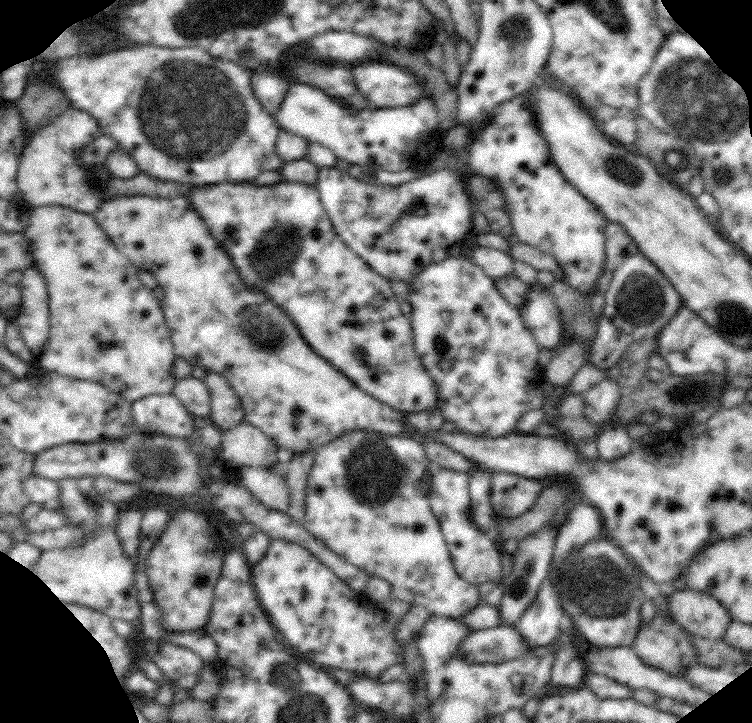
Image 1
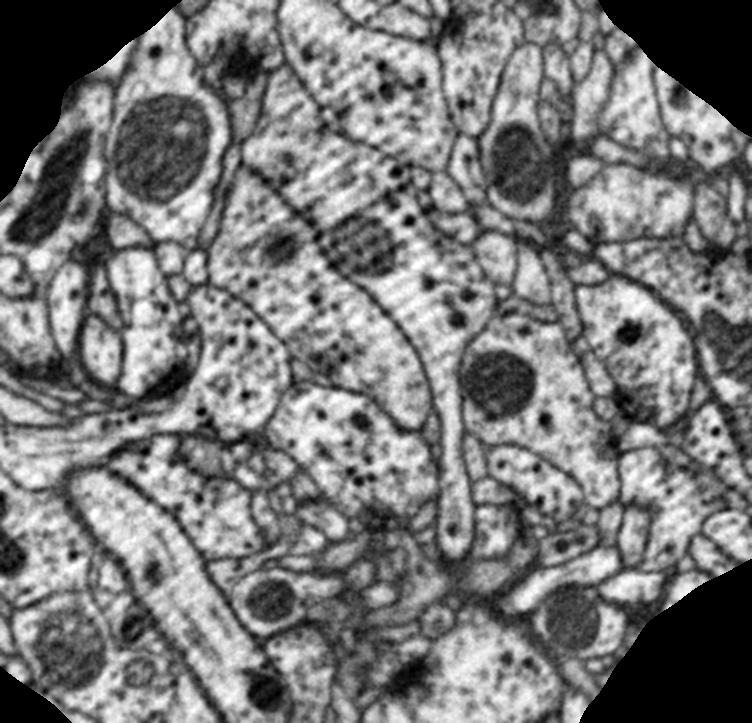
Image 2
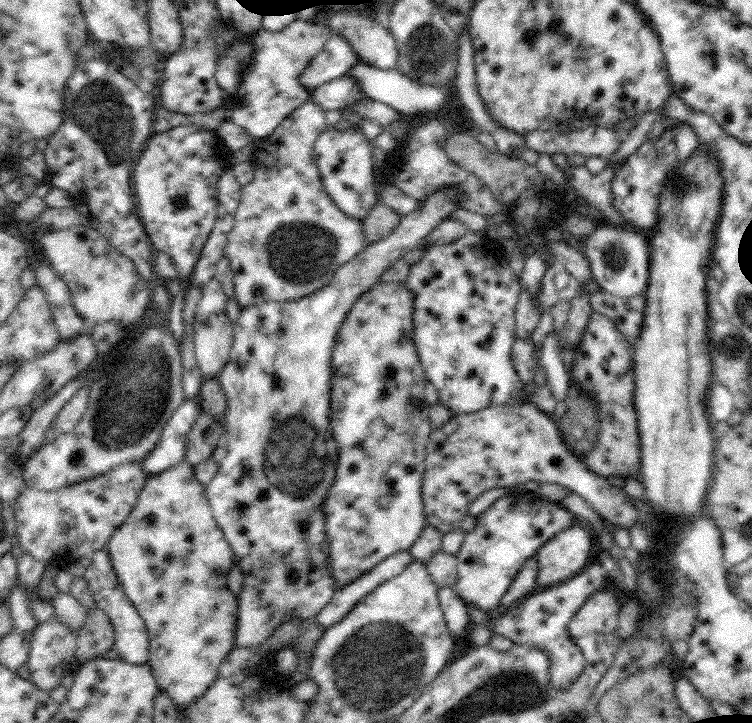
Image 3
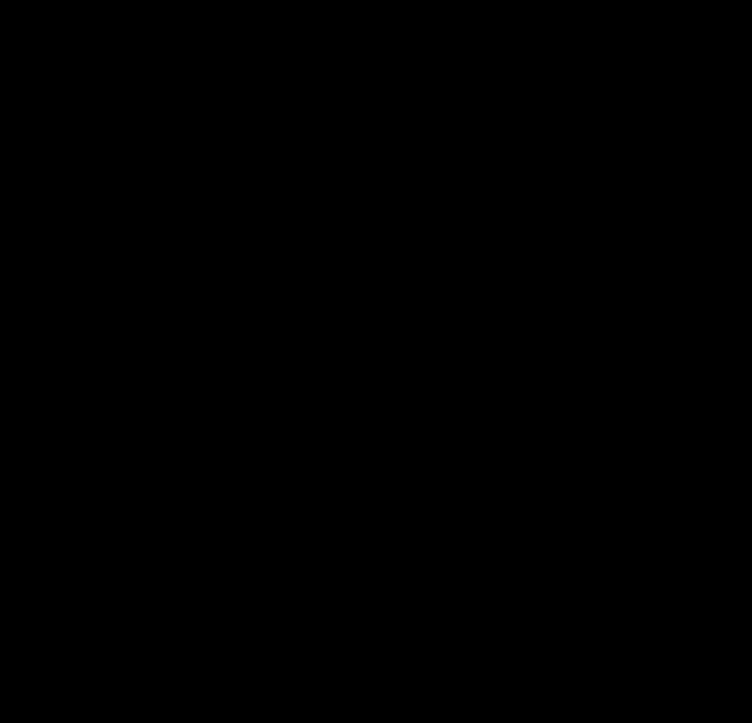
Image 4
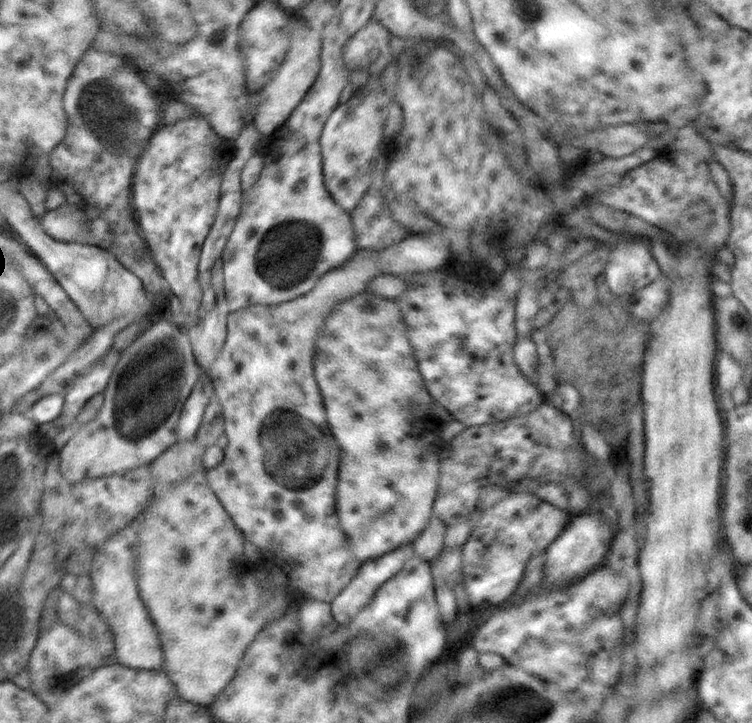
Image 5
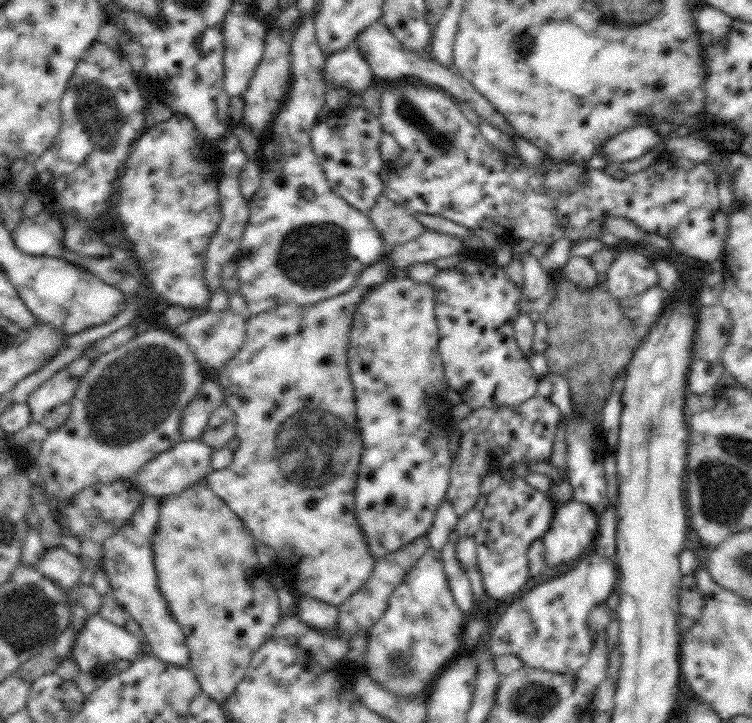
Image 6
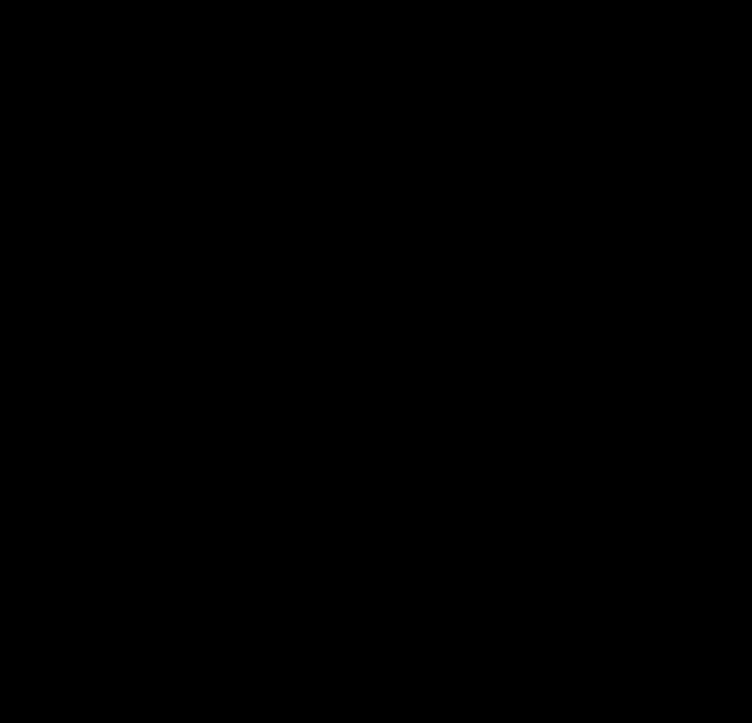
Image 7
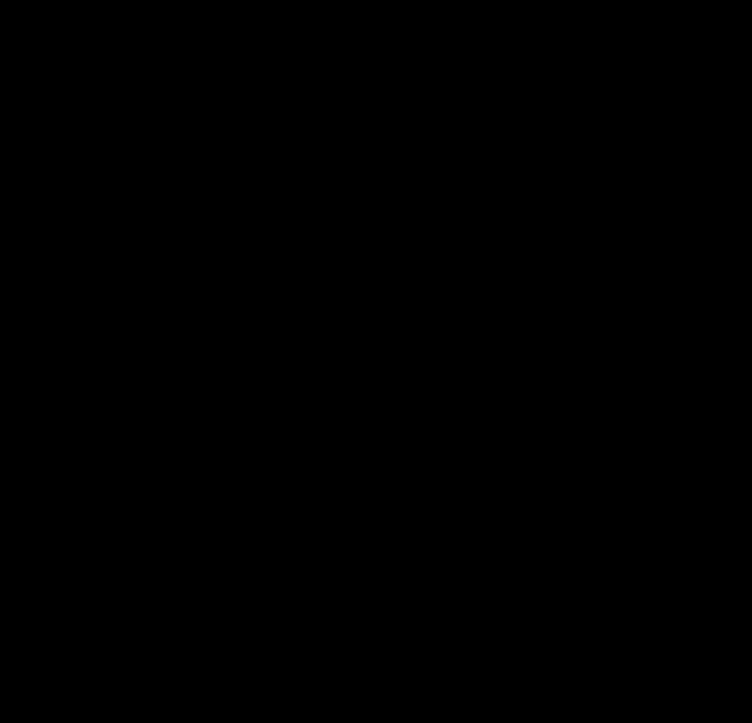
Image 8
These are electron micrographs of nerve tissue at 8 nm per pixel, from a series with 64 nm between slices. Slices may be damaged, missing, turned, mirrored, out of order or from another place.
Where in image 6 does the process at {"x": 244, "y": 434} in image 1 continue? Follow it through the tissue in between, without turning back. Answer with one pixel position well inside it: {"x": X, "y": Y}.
{"x": 216, "y": 336}

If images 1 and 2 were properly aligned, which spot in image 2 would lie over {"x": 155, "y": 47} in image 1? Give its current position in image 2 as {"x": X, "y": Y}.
{"x": 111, "y": 103}

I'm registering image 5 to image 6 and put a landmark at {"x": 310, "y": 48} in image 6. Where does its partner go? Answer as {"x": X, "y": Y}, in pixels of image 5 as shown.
{"x": 337, "y": 28}

